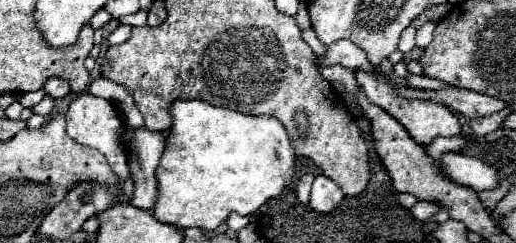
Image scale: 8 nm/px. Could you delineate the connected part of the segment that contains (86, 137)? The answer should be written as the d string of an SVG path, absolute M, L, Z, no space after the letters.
M80 95L70 103L70 109L66 113L66 133L88 147L96 147L110 163L114 173L120 177L120 185L124 185L130 169L128 169L128 155L122 147L122 133L124 133L124 123L120 113L116 111L112 101L106 101L102 97L94 95Z

